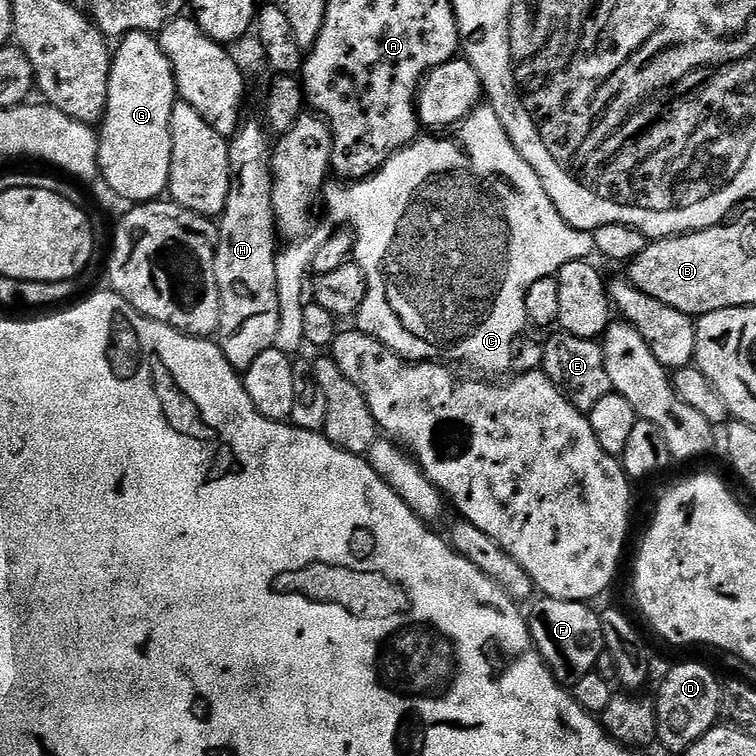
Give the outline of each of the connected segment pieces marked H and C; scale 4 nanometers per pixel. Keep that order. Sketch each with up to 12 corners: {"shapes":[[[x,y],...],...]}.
{"shapes":[[[265,125],[228,140],[218,343],[243,374],[274,347],[278,233]],[[491,106],[322,204],[354,320],[413,362],[541,367],[526,290],[596,252]]]}

